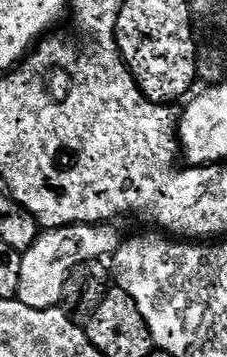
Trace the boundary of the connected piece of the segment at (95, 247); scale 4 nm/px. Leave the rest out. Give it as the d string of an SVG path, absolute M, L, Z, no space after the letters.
M113 224L96 226L58 226L38 233L35 244L21 255L23 273L19 278L16 301L27 304L27 308L52 310L62 305L61 297L67 276L79 264L87 260L108 259L116 254L123 241L123 234Z

